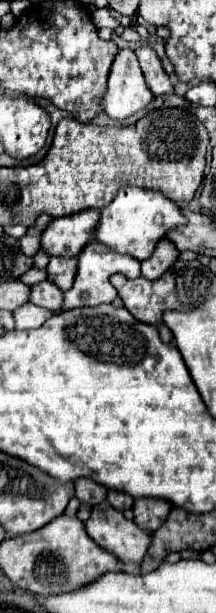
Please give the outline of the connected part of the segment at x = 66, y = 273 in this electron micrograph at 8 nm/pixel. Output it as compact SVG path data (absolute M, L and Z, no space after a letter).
M50 257L50 263L46 267L48 281L52 281L58 289L68 291L70 283L74 281L74 271L76 271L76 257Z

